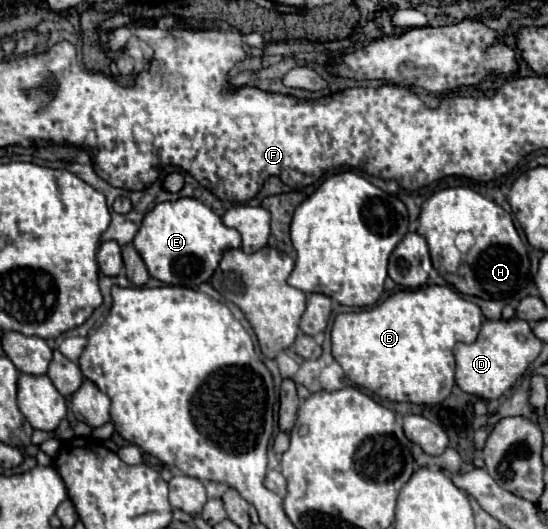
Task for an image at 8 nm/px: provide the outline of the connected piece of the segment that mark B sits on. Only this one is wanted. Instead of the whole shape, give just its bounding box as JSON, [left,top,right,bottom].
[332,286,480,404]

